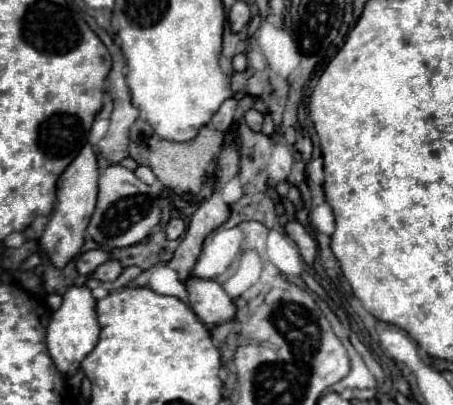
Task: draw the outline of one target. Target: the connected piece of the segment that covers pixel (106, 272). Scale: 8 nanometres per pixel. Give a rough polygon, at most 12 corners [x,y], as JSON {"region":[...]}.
{"region":[[117,259],[107,263],[91,273],[99,281],[115,281],[123,271]]}

